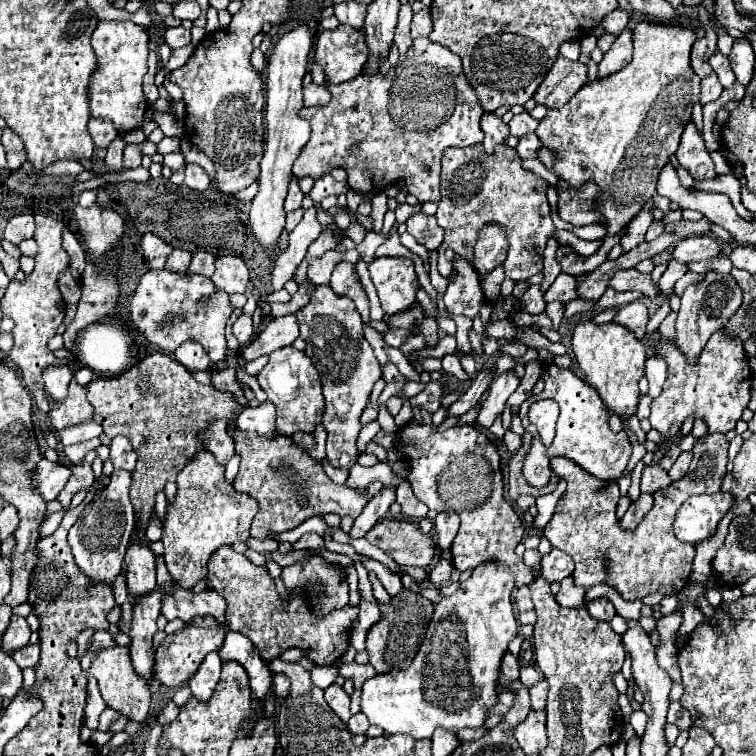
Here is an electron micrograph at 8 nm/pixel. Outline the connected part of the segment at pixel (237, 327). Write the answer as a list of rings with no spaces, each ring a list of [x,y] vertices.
[[[242,314],[242,316],[234,322],[232,332],[234,332],[236,340],[238,340],[242,346],[244,346],[244,344],[248,344],[248,342],[252,340],[252,334],[254,334],[254,328],[252,328],[252,316]]]

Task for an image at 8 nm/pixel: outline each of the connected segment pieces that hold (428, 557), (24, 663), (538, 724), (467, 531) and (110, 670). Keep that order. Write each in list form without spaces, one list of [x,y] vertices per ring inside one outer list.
[[[380,520],[364,538],[390,554],[400,566],[426,568],[436,556],[436,540],[408,520]]]
[[[28,644],[24,650],[18,650],[16,654],[12,654],[14,662],[20,666],[20,670],[24,668],[34,668],[40,656],[40,644]]]
[[[544,710],[530,712],[524,722],[514,728],[514,738],[524,754],[538,754],[546,746],[546,726],[544,726]]]
[[[420,410],[422,414],[422,424],[412,420],[408,426],[396,432],[396,450],[404,454],[404,462],[410,468],[408,482],[420,502],[424,502],[428,508],[434,508],[438,512],[458,512],[462,518],[460,532],[452,544],[452,556],[454,556],[454,566],[464,572],[464,570],[474,570],[478,564],[488,562],[488,560],[498,560],[504,562],[516,576],[516,588],[520,586],[530,586],[536,578],[542,576],[542,570],[528,568],[522,558],[516,556],[514,548],[522,542],[524,538],[524,526],[516,510],[504,500],[502,496],[502,474],[500,474],[500,456],[496,452],[496,446],[476,430],[476,426],[452,426],[450,430],[436,434],[436,426],[432,424],[432,416],[426,414],[426,410]]]
[[[114,646],[109,650],[100,650],[92,658],[90,674],[98,680],[100,694],[102,694],[102,698],[104,698],[104,702],[106,702],[108,708],[114,708],[120,716],[126,716],[126,718],[130,718],[134,722],[144,722],[144,718],[148,716],[148,710],[150,710],[152,692],[148,688],[148,682],[144,678],[140,678],[136,674],[136,670],[132,668],[128,648]]]

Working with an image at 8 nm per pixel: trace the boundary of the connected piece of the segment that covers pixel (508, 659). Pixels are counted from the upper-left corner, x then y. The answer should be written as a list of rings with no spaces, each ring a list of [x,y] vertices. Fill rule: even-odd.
[[[506,652],[504,654],[504,658],[502,658],[502,666],[500,666],[500,676],[498,676],[498,682],[500,682],[500,686],[504,686],[504,688],[508,688],[516,678],[520,676],[520,672],[518,672],[518,658],[514,656],[514,654],[510,654],[510,652]]]

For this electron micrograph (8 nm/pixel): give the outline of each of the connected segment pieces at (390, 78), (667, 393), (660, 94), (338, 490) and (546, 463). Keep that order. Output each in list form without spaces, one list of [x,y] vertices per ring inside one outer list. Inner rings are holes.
[[[416,38],[406,54],[400,54],[398,64],[390,68],[388,74],[360,74],[344,84],[328,84],[332,100],[328,106],[302,108],[300,118],[306,118],[312,126],[312,136],[304,154],[296,160],[296,178],[312,176],[318,180],[332,168],[344,168],[348,174],[348,186],[354,192],[364,192],[370,182],[370,194],[378,194],[388,186],[404,180],[408,194],[422,202],[440,200],[440,154],[450,146],[474,146],[482,142],[484,134],[480,130],[480,118],[484,114],[476,92],[462,72],[462,62],[446,46],[430,42],[428,38]]]
[[[720,330],[712,334],[704,354],[700,354],[700,364],[688,366],[684,356],[676,350],[672,342],[658,342],[656,354],[662,356],[668,364],[668,378],[664,382],[662,394],[652,400],[652,414],[650,424],[658,430],[664,438],[672,438],[680,432],[686,416],[696,414],[696,418],[704,418],[708,424],[708,434],[712,432],[730,432],[734,430],[736,422],[742,418],[744,408],[750,400],[752,388],[752,370],[748,366],[748,358],[740,342],[734,338],[724,338]]]
[[[640,20],[632,30],[632,62],[620,72],[580,88],[578,94],[572,96],[562,108],[548,110],[536,128],[540,142],[550,146],[550,150],[556,154],[554,172],[562,180],[574,188],[580,188],[580,184],[592,180],[600,188],[596,206],[606,216],[610,234],[624,228],[652,198],[656,192],[658,174],[664,164],[670,162],[670,156],[678,150],[680,136],[686,124],[692,120],[692,106],[700,102],[700,76],[690,72],[690,46],[694,40],[696,34],[692,28]]]
[[[234,430],[234,444],[236,454],[242,456],[240,472],[236,476],[236,490],[250,494],[258,500],[260,512],[258,520],[252,522],[250,536],[254,538],[268,538],[270,534],[282,534],[300,526],[304,520],[320,514],[338,514],[338,516],[352,516],[356,518],[368,498],[348,486],[334,484],[326,474],[320,462],[312,460],[304,450],[300,450],[292,438],[274,432],[272,436],[250,434],[242,430]]]
[[[546,364],[542,368],[542,380],[546,382],[546,388],[542,390],[542,394],[530,396],[520,406],[520,420],[522,420],[524,428],[534,436],[532,450],[526,456],[524,470],[522,470],[526,480],[536,488],[544,488],[551,478],[550,460],[557,456],[570,458],[572,462],[576,462],[580,468],[584,468],[594,478],[618,480],[628,464],[628,458],[632,454],[632,446],[630,446],[630,440],[626,434],[616,434],[610,430],[610,426],[608,426],[610,410],[604,406],[604,402],[600,400],[596,390],[592,390],[592,386],[588,386],[584,380],[580,380],[574,372],[570,372],[566,368],[558,368],[556,364]],[[544,398],[550,398],[550,400],[558,402],[558,406],[560,406],[560,416],[558,416],[558,424],[556,424],[556,438],[548,447],[542,444],[536,426],[530,424],[530,420],[528,420],[530,404],[536,400],[544,400]]]

